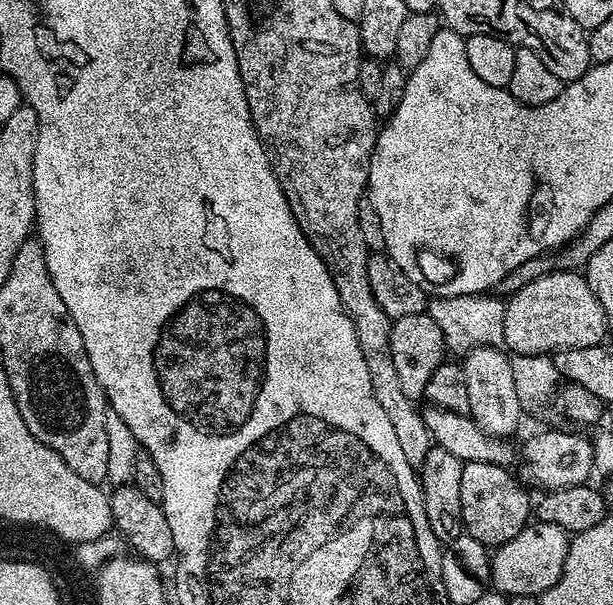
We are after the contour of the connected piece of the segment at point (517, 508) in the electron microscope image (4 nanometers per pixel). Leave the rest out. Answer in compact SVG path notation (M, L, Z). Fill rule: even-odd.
M472 461L462 465L460 473L462 525L465 534L476 537L476 541L480 541L488 549L504 545L504 541L512 541L512 537L516 537L516 533L520 533L520 529L524 529L532 519L532 499L530 501L530 495L525 491L527 488L517 478L514 480L510 474L511 472L507 468L484 461Z

